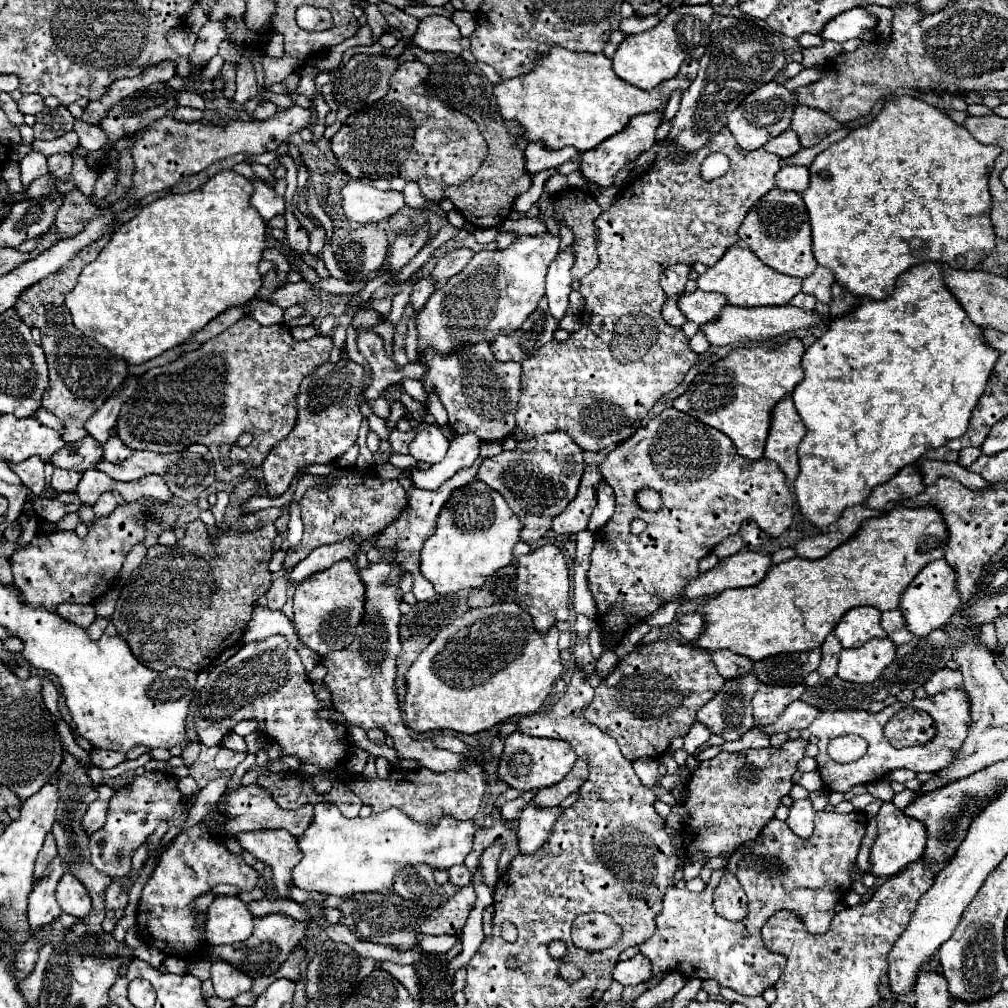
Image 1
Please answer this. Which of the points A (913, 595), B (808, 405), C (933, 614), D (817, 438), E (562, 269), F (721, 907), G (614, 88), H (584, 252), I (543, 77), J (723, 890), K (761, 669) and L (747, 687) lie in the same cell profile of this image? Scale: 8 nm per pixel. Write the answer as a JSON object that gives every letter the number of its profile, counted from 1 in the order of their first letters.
{"A":1,"B":2,"C":1,"D":2,"E":3,"F":4,"G":5,"H":6,"I":5,"J":4,"K":7,"L":8}

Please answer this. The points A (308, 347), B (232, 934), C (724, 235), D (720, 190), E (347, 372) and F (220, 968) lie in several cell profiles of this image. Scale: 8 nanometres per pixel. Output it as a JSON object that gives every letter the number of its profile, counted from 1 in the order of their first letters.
{"A":1,"B":2,"C":3,"D":3,"E":4,"F":5}

